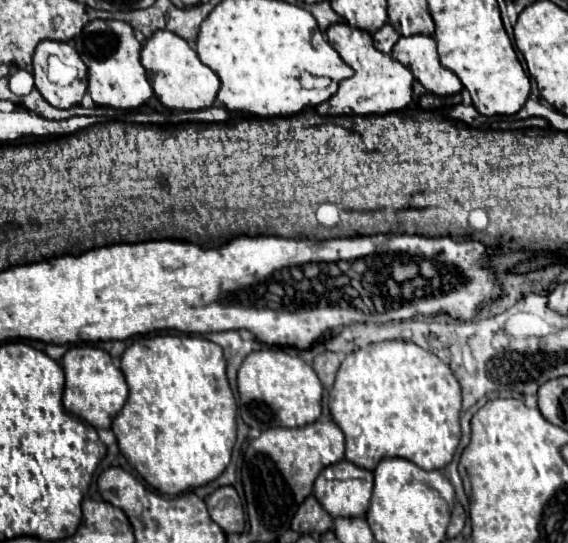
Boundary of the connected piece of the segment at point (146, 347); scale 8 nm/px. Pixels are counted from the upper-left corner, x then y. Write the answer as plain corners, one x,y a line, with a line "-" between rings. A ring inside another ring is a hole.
160,334
138,338
122,354
120,370
130,388
128,402
116,414
112,432
120,452
132,468
158,492
182,494
216,480
230,462
236,442
236,400
226,380
226,362
222,348
210,340
186,334

